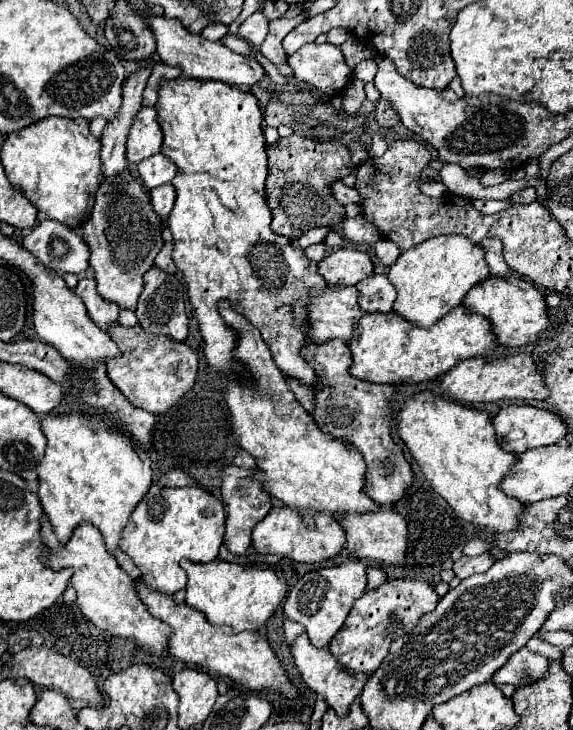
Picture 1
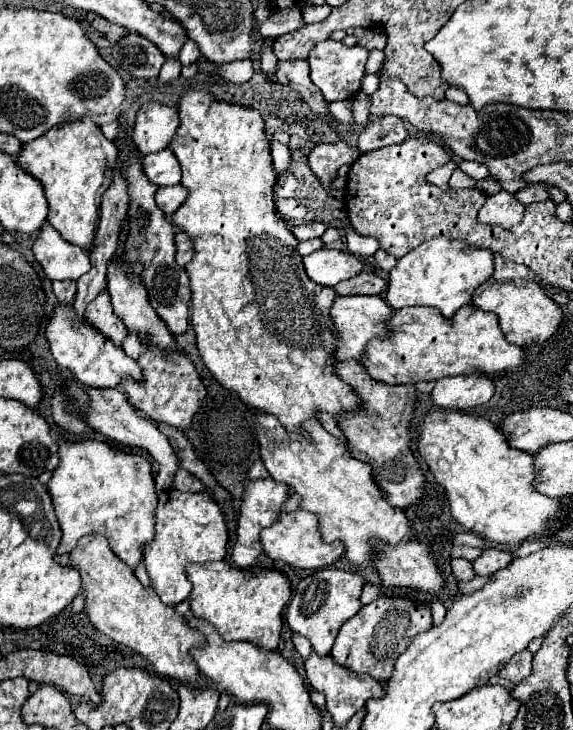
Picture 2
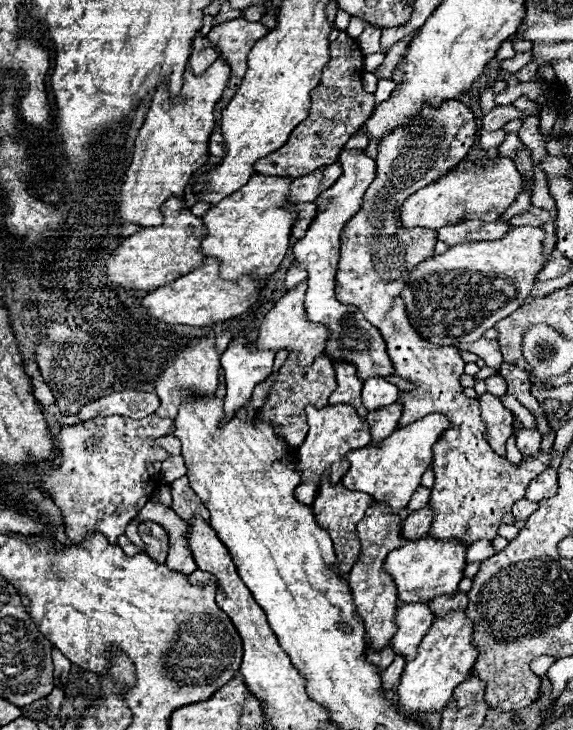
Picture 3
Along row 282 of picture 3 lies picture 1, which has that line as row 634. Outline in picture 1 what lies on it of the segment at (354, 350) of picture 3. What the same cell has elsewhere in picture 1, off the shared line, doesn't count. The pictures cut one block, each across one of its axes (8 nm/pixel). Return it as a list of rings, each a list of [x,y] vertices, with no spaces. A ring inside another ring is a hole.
[[[350,560],[332,568],[320,568],[304,574],[288,592],[284,612],[290,620],[304,624],[310,642],[316,648],[326,648],[334,634],[342,628],[352,604],[366,592],[366,564]]]

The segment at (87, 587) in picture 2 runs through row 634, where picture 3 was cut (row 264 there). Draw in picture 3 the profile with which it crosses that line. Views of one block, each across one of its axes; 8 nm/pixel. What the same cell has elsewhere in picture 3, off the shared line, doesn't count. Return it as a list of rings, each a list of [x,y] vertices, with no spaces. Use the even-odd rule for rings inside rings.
[[[170,198],[162,206],[164,222],[160,226],[142,228],[140,232],[126,238],[116,252],[106,260],[104,274],[110,282],[120,284],[122,288],[130,290],[146,290],[152,292],[160,286],[170,284],[182,274],[188,274],[194,268],[202,266],[204,254],[202,254],[202,240],[206,238],[206,228],[202,224],[200,216],[190,214],[190,208],[186,208],[184,198]]]

